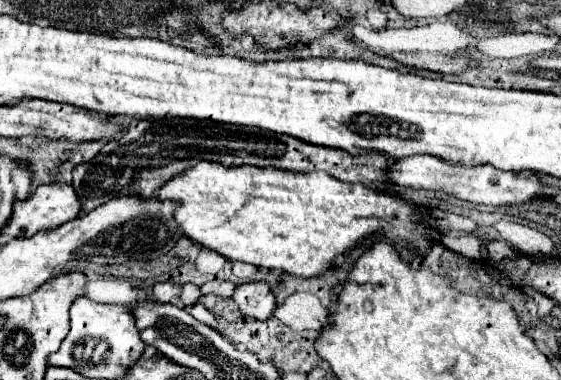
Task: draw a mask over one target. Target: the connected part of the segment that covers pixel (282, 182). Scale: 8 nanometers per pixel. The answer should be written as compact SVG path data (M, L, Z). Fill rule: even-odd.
M198 161L196 167L192 169L186 169L184 173L180 175L174 175L170 181L166 181L160 189L158 189L158 195L156 199L160 201L176 201L178 207L174 209L174 219L178 221L178 227L182 229L182 233L192 239L194 243L210 249L210 251L216 251L220 255L224 255L226 259L230 261L244 261L244 263L250 263L250 265L256 265L256 267L268 267L268 269L280 269L280 271L286 271L290 275L296 275L296 277L316 277L316 275L322 275L336 259L336 255L342 255L346 253L348 249L352 249L356 245L358 239L364 239L368 237L370 233L382 229L388 237L392 237L394 241L406 241L408 245L414 245L422 257L426 255L426 249L428 245L434 241L434 237L430 235L430 231L424 227L422 219L426 215L424 209L418 209L414 203L410 201L404 201L400 197L390 197L386 193L380 193L380 191L372 191L370 187L364 187L360 183L344 183L344 181L338 181L334 177L328 177L328 173L324 171L312 171L312 173L294 173L294 171L282 171L282 169L272 169L272 167L254 167L254 165L238 165L238 167L226 167L226 165L218 165L216 161Z

